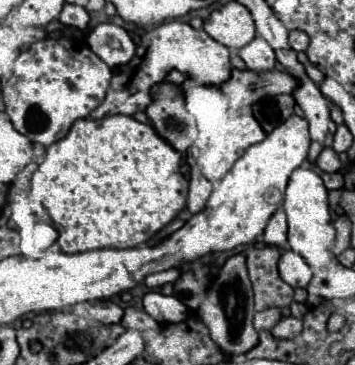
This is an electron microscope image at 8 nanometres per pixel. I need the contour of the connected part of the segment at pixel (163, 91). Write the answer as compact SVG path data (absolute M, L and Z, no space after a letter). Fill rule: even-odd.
M172 71L160 85L152 89L152 103L146 109L152 127L176 151L180 151L182 157L186 157L188 147L198 135L194 117L184 109L184 95L178 87L184 79L186 75Z

